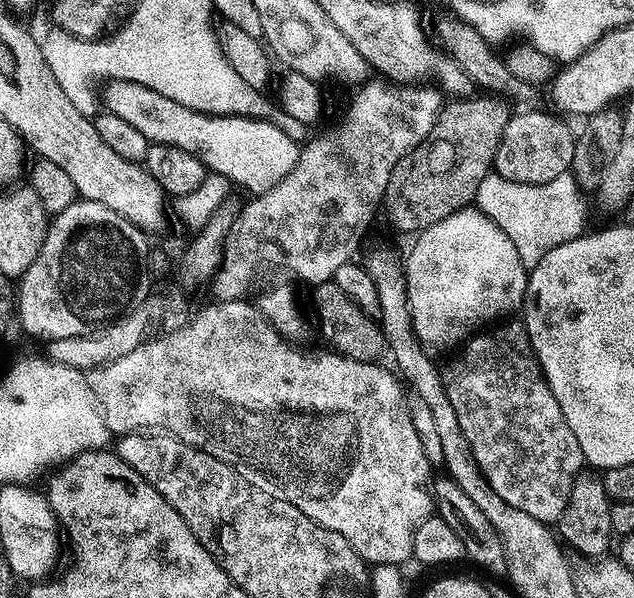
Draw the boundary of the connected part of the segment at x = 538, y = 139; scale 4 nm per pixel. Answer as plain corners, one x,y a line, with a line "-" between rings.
539,111
528,115
512,114
496,152
494,172
499,177
505,177
514,183
541,185
550,183
558,179
558,175
571,170
578,137
575,132
572,134
572,129
564,122
567,120
563,116
552,113

